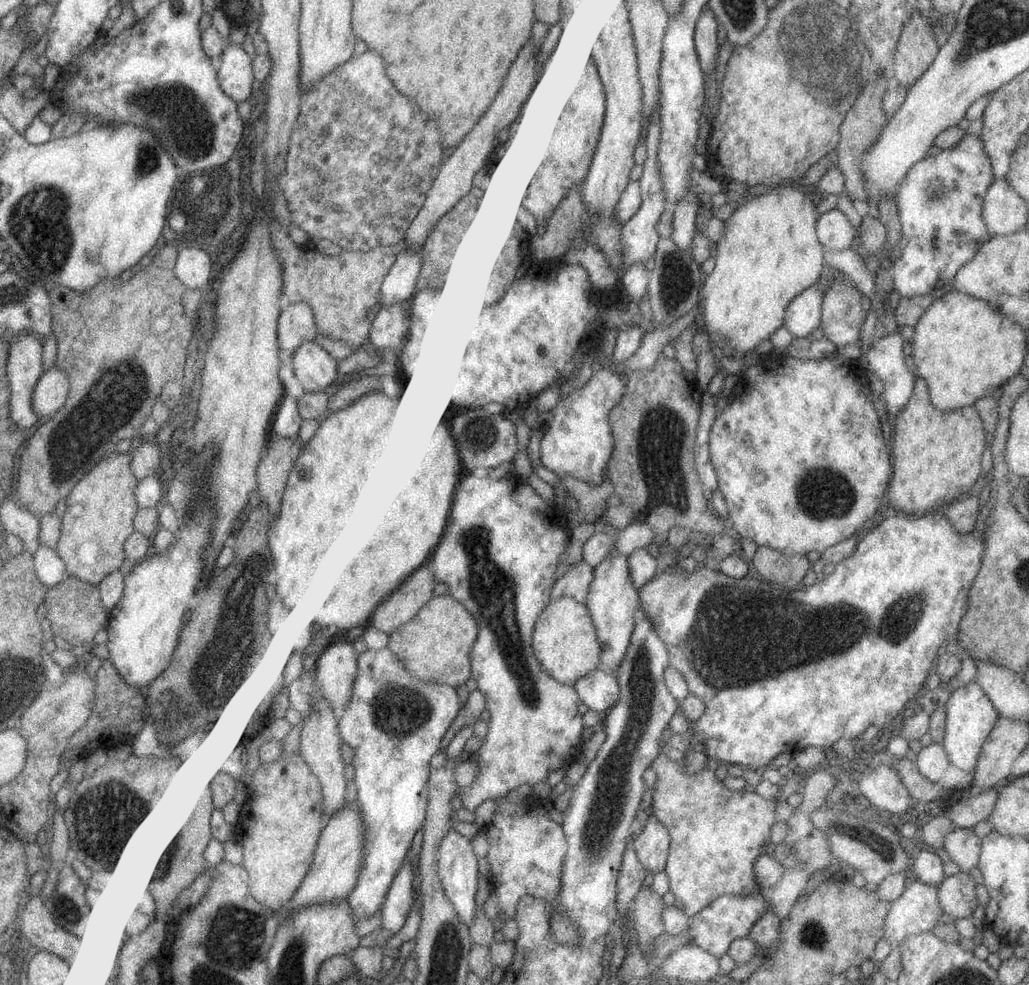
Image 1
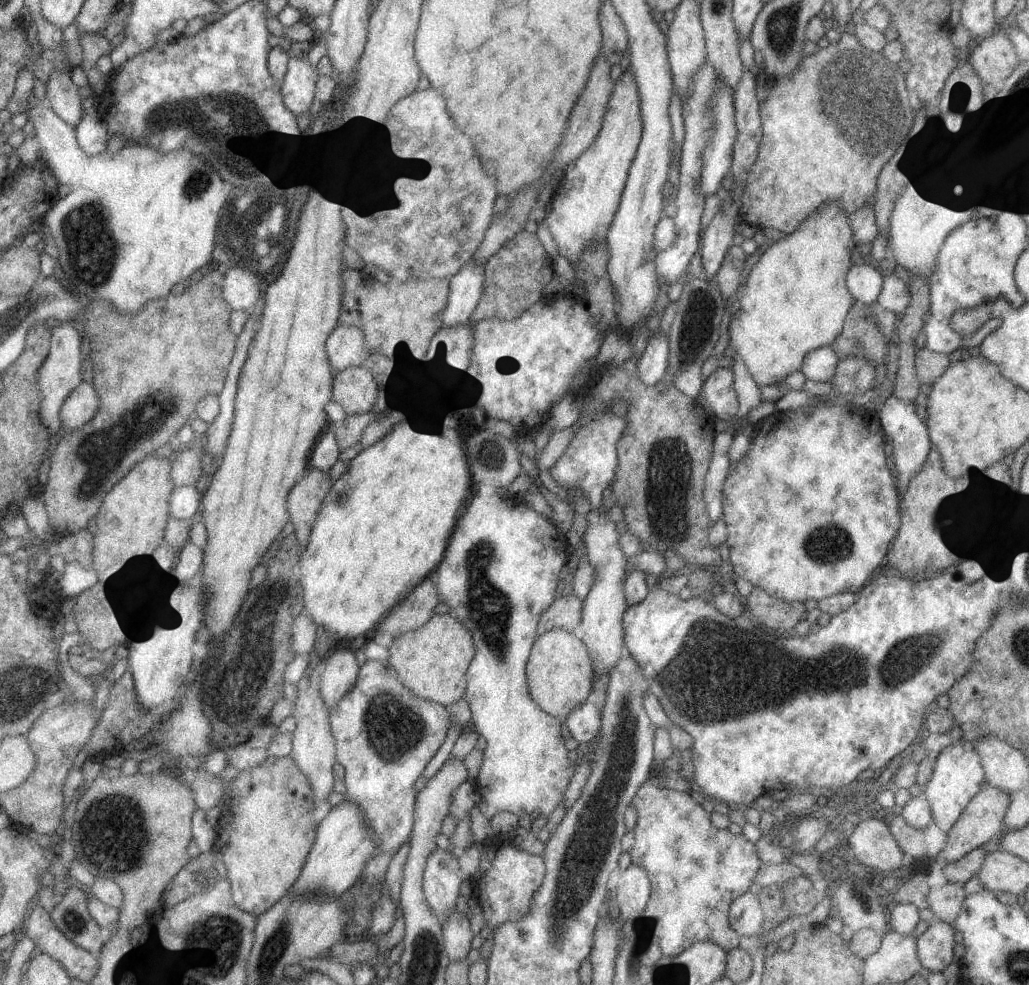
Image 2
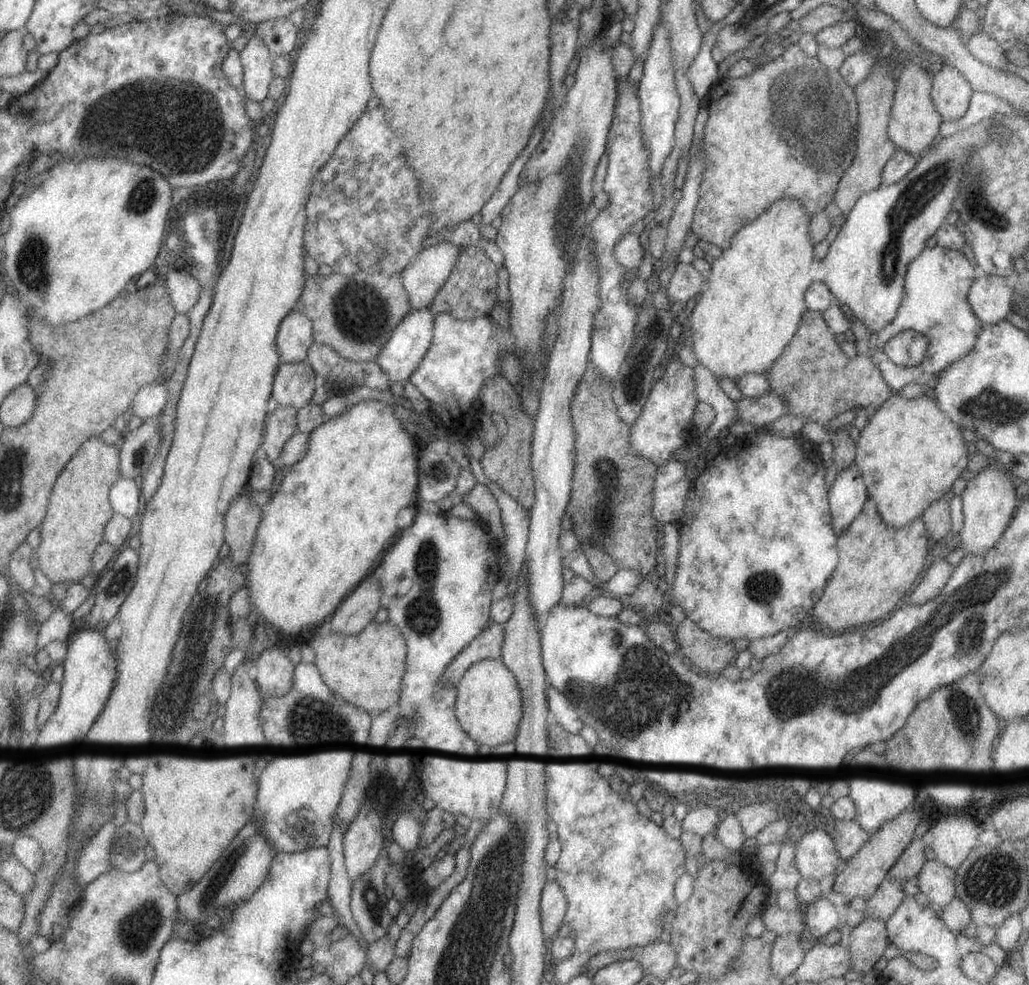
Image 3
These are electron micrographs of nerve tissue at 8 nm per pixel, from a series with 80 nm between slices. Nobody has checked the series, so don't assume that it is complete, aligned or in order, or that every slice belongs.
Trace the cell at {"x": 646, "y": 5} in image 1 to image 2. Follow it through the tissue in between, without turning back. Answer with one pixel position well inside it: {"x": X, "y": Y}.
{"x": 686, "y": 39}

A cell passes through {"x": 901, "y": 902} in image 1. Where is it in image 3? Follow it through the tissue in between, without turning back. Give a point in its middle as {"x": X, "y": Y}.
{"x": 823, "y": 963}

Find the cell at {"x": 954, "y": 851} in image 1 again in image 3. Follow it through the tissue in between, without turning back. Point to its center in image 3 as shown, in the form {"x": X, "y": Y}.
{"x": 891, "y": 895}

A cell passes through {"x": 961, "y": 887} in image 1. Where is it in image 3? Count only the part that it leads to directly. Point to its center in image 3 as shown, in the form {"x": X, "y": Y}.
{"x": 869, "y": 942}

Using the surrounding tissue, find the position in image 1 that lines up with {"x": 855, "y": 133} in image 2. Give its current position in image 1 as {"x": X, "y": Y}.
{"x": 815, "y": 80}

